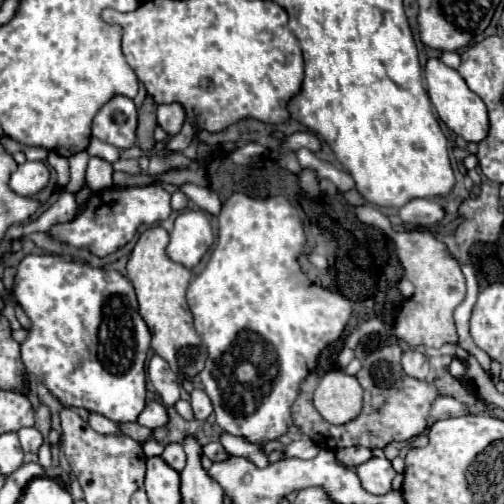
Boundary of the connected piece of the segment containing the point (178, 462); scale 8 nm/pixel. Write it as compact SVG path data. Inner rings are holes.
M170 443L170 445L166 445L166 449L164 449L164 453L162 453L162 459L164 459L170 467L174 467L176 471L182 471L182 469L184 469L184 463L186 463L186 455L184 455L182 445L180 445L180 443Z

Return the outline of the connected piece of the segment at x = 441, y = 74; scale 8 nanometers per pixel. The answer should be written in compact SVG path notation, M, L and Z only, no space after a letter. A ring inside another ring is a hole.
M428 59L426 67L424 67L424 79L426 79L426 91L428 97L438 113L438 117L460 137L464 137L466 141L482 141L482 137L486 137L486 129L488 129L488 113L486 113L486 105L484 101L468 89L466 81L462 81L460 73L448 65L444 65L440 59Z

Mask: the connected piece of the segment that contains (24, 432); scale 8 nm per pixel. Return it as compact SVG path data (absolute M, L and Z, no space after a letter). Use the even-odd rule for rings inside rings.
M34 427L20 429L18 431L18 437L20 437L20 443L22 443L22 449L28 451L28 453L36 453L42 447L42 443L44 443L44 437Z

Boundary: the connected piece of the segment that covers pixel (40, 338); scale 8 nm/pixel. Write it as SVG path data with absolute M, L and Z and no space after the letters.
M26 255L14 279L14 297L30 317L30 335L22 343L22 363L62 405L82 407L116 423L134 423L146 407L146 353L150 331L138 313L132 281L120 271L104 271L64 255Z

